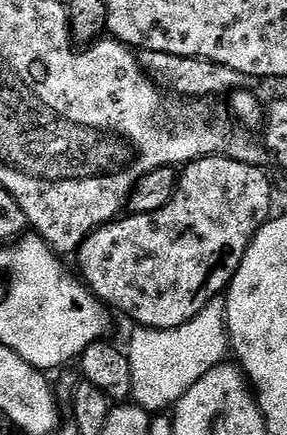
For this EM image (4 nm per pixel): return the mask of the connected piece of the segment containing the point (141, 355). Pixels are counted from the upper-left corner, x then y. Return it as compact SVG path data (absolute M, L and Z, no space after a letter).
M203 308L184 325L170 330L132 329L126 352L132 371L131 400L139 407L151 413L169 410L204 372L223 362L222 357L228 353L225 314L211 309Z

